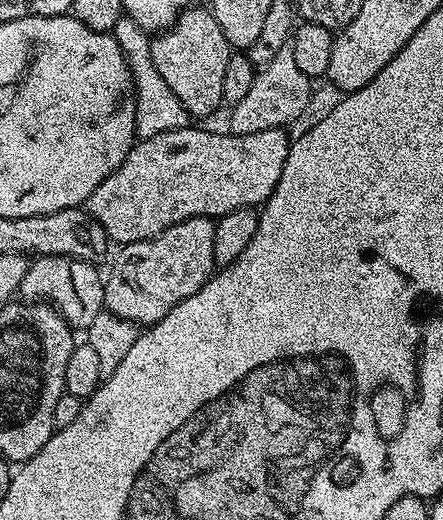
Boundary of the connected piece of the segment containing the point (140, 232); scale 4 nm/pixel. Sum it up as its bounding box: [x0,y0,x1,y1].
[86,128,290,246]

